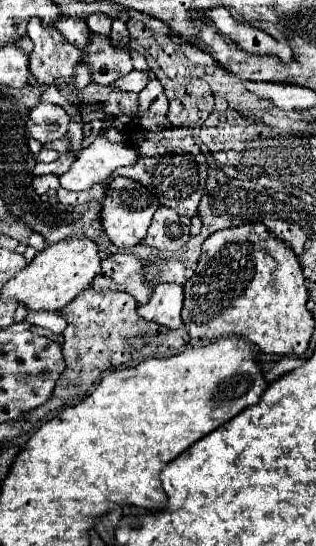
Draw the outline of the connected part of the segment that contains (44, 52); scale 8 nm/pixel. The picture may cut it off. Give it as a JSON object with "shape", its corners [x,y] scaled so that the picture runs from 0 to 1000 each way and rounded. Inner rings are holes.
{"shape":[[[120,31],[89,38],[89,68],[108,79],[92,103],[92,128],[127,156],[209,159],[241,136],[237,123],[256,108],[244,86],[206,77],[184,84],[171,49],[133,46]]]}

